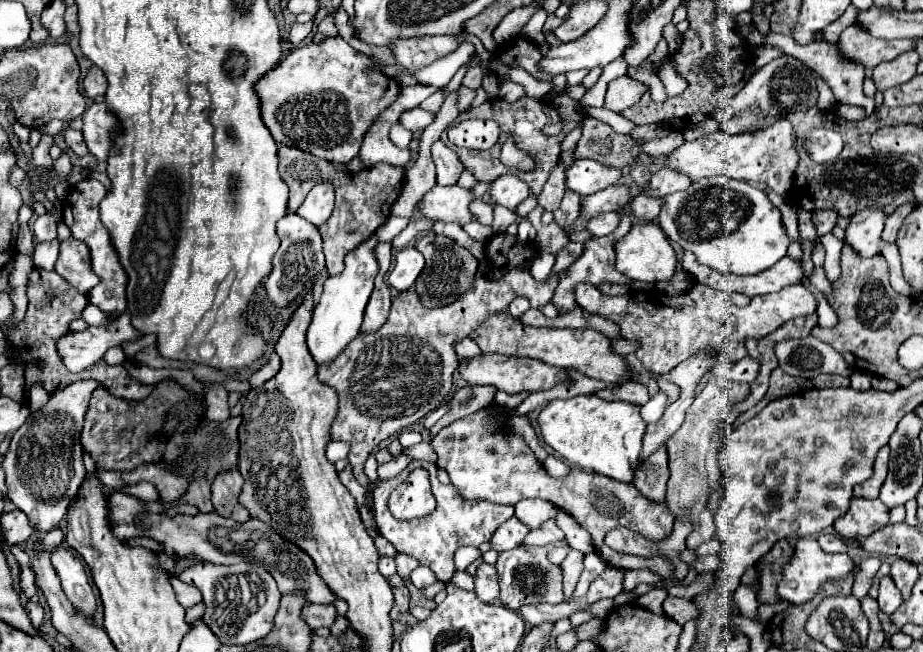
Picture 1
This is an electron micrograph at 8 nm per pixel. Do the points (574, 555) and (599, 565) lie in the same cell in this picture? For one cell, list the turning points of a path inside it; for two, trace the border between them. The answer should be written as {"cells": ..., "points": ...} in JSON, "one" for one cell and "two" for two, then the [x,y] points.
{"cells":"two","points":[[569,600],[570,597],[573,595],[573,592],[575,591],[577,582],[579,581],[581,574],[583,573],[584,559],[586,558],[586,555]]}

